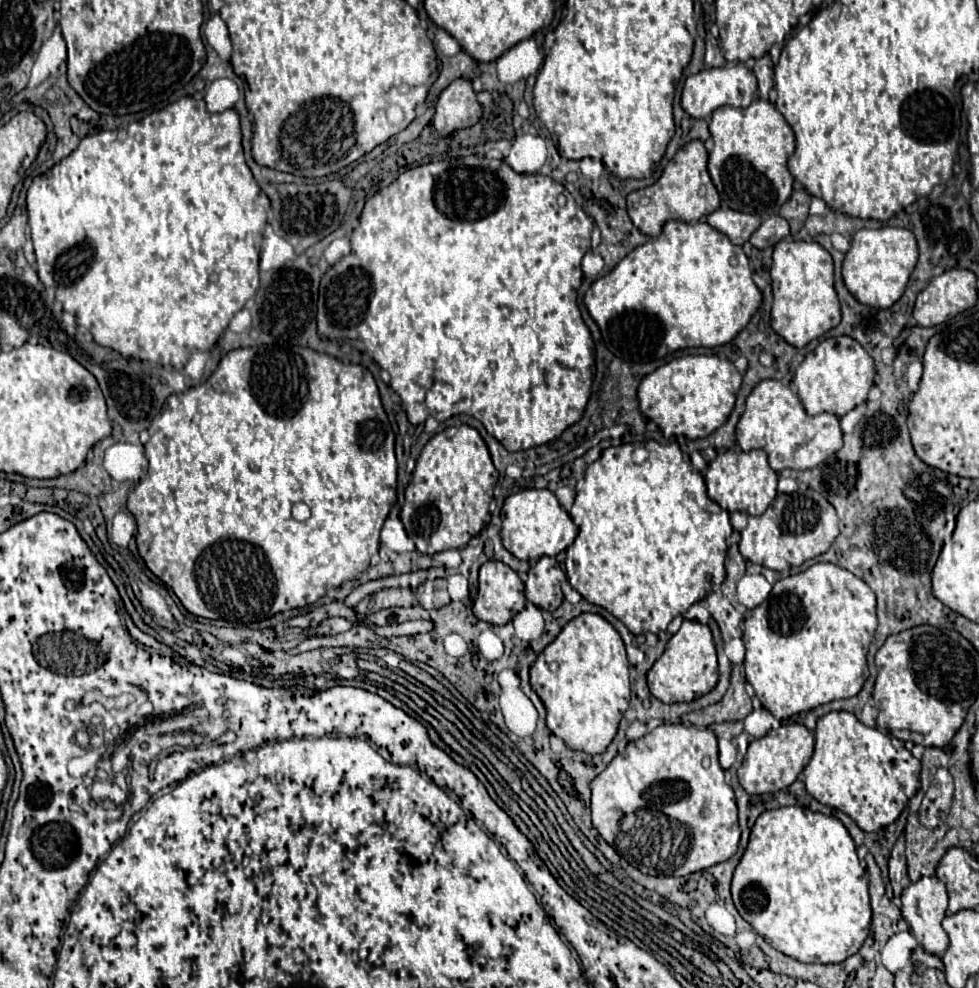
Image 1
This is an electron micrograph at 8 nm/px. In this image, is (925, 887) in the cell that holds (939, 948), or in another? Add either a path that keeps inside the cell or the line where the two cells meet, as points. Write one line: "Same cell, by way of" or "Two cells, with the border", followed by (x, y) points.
Same cell, by way of (926, 918)

